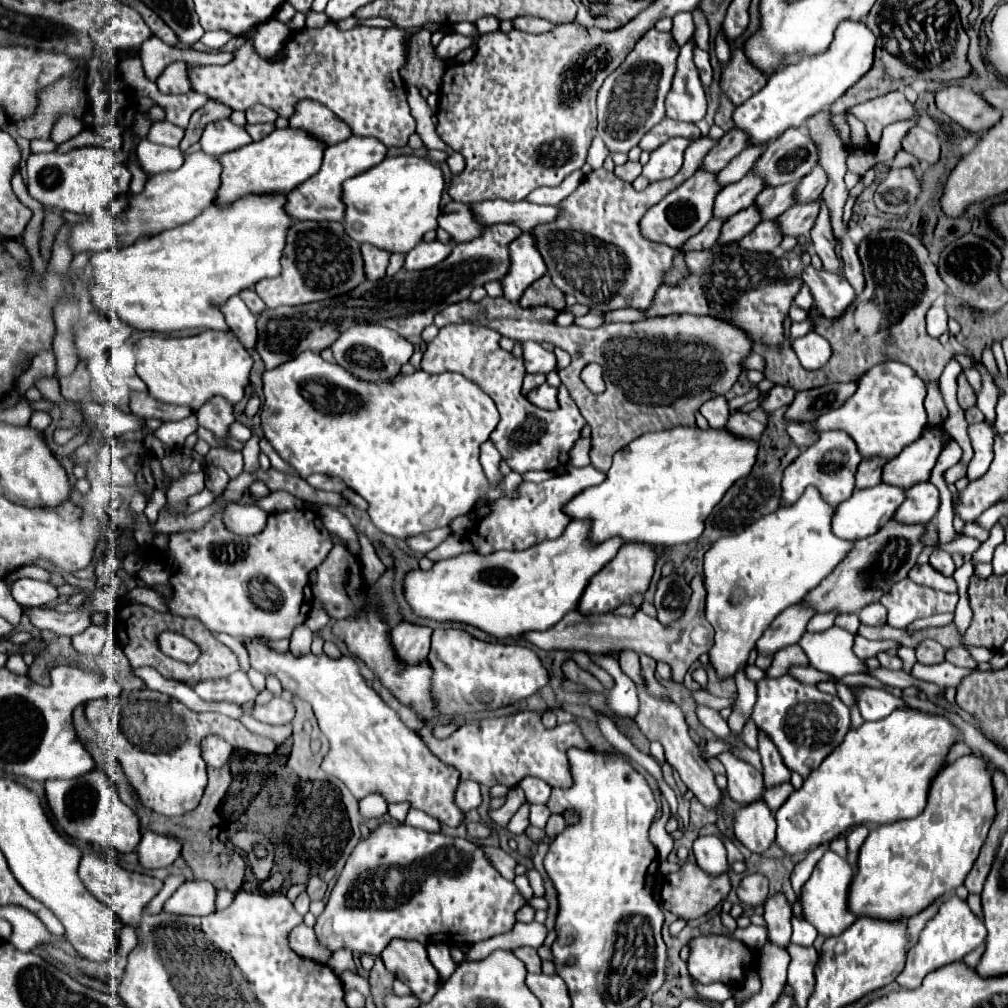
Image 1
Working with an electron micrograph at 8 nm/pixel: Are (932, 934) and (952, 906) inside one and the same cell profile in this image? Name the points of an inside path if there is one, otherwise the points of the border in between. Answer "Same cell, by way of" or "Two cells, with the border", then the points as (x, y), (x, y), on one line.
Same cell, by way of (930, 933)

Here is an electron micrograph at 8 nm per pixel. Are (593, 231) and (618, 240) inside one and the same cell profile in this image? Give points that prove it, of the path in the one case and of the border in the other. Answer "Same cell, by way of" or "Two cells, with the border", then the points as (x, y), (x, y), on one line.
Same cell, by way of (606, 236)

